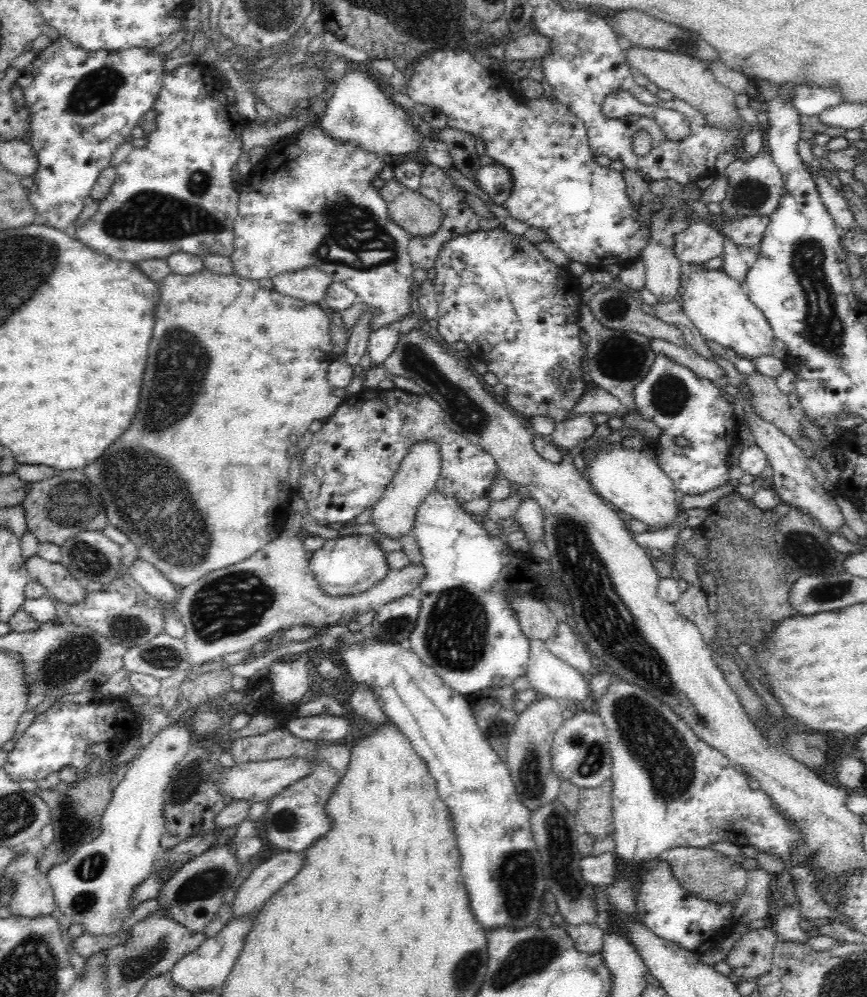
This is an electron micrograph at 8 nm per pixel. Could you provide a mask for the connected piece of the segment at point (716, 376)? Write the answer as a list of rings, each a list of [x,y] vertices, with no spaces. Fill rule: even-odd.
[[[650,339],[650,347],[654,349],[654,353],[662,353],[682,366],[688,367],[700,378],[718,381],[725,374],[724,369],[716,361],[706,360],[689,346],[676,346],[666,340]]]

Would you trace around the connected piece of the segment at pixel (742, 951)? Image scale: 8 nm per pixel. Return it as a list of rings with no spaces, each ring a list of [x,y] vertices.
[[[750,929],[733,945],[725,962],[744,981],[758,978],[771,969],[774,948],[778,942],[776,932],[772,929]]]

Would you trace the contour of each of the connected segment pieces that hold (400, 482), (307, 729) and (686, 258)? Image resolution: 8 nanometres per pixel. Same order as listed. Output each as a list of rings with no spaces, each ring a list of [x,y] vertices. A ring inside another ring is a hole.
[[[424,439],[418,441],[418,444],[410,446],[410,452],[402,460],[402,464],[393,476],[392,482],[371,508],[371,521],[376,524],[380,533],[394,539],[411,534],[414,520],[416,520],[417,508],[435,488],[440,470],[442,470],[441,465],[439,448],[434,441]]]
[[[319,714],[308,717],[294,716],[285,727],[305,741],[340,740],[348,734],[350,721],[346,717]]]
[[[696,221],[674,236],[674,254],[680,262],[705,263],[724,252],[724,236],[706,221]]]

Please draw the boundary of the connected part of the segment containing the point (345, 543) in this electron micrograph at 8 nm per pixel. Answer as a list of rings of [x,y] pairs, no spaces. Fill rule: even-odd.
[[[372,536],[338,537],[326,540],[313,552],[313,557],[309,559],[309,569],[323,593],[328,596],[352,596],[366,592],[388,574],[386,555],[387,552],[374,541]]]

